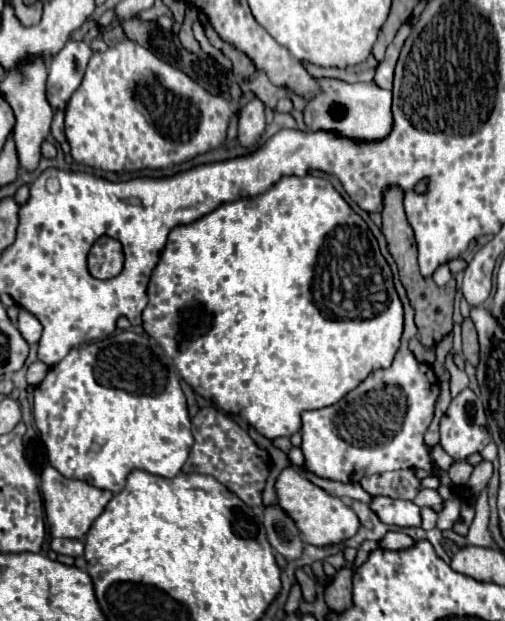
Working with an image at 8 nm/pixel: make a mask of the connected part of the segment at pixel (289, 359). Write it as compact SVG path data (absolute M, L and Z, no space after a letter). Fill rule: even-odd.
M310 174L304 178L284 176L260 196L222 204L220 208L198 218L192 224L176 226L170 232L160 262L152 272L148 298L148 306L142 314L142 326L146 334L154 338L162 346L162 350L174 360L180 376L194 388L194 392L212 400L218 408L230 414L244 416L250 426L254 426L262 436L270 440L280 436L292 436L300 430L300 414L304 410L332 406L342 400L350 390L354 390L362 380L366 380L370 372L378 368L388 368L400 348L400 336L404 328L404 308L394 288L392 270L380 254L378 242L368 224L348 206L348 202L336 192L336 188L328 180Z

